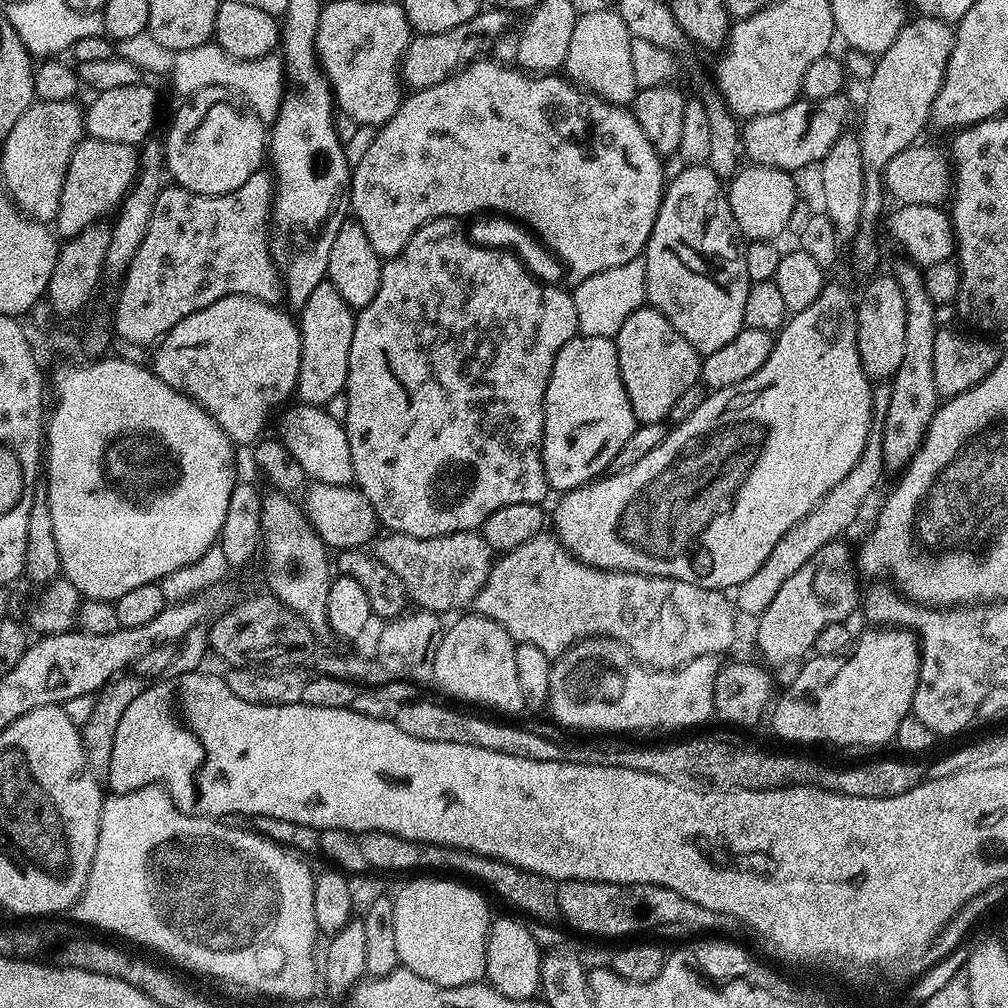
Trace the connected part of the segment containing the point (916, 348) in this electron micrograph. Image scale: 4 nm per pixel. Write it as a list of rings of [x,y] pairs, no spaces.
[[[903,262],[894,269],[902,298],[906,298],[906,343],[902,349],[902,366],[890,381],[890,406],[882,413],[882,458],[889,473],[899,474],[907,468],[922,446],[930,422],[938,407],[934,386],[934,338],[938,331],[935,318],[937,304],[926,294],[924,273],[917,265]]]

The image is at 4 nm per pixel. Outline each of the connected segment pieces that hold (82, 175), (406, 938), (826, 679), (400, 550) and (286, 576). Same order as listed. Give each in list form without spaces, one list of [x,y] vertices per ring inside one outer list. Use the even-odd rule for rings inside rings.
[[[91,138],[81,140],[66,170],[66,182],[62,186],[62,198],[54,221],[55,231],[64,238],[77,236],[78,233],[108,218],[104,216],[111,217],[131,190],[139,169],[140,157],[133,145],[102,142]]]
[[[436,878],[440,880],[412,880],[400,893],[394,896],[394,933],[397,942],[397,958],[403,967],[414,970],[422,978],[426,978],[435,984],[441,984],[447,988],[462,986],[463,984],[475,984],[485,979],[484,967],[486,966],[486,938],[488,937],[488,925],[490,915],[488,916],[488,904],[472,888],[467,888],[464,884],[455,884],[452,878]]]
[[[903,626],[865,629],[847,650],[836,656],[813,655],[799,665],[800,673],[793,678],[792,685],[775,697],[770,708],[772,728],[782,739],[796,744],[865,744],[868,748],[895,741],[898,725],[911,713],[914,690],[920,681],[920,642],[915,631]]]
[[[479,531],[455,532],[434,538],[414,538],[410,534],[393,532],[375,541],[374,555],[389,570],[394,570],[406,586],[411,603],[417,609],[445,614],[473,603],[482,590],[494,563],[492,547]]]
[[[275,490],[269,491],[264,498],[262,548],[265,553],[268,551],[268,569],[264,572],[268,579],[267,591],[294,614],[298,614],[298,618],[306,622],[317,641],[324,642],[334,636],[332,627],[328,625],[326,610],[326,598],[334,579],[334,572],[330,567],[330,552],[304,517],[303,507],[292,500],[295,499],[291,495]]]

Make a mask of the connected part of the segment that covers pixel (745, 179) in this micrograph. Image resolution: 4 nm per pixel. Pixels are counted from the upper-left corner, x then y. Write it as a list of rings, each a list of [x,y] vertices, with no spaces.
[[[756,162],[748,167],[752,168],[741,167],[727,185],[730,210],[738,222],[741,237],[745,241],[775,241],[776,236],[789,231],[791,215],[794,214],[798,203],[796,184],[792,181],[795,180],[793,173],[774,168],[768,162]]]

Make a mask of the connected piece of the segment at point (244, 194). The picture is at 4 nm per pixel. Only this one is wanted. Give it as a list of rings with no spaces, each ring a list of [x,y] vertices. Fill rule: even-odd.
[[[271,171],[250,174],[238,190],[221,196],[203,196],[179,186],[171,187],[164,186],[158,194],[146,236],[119,285],[120,297],[116,300],[112,324],[116,327],[115,335],[126,342],[155,345],[161,336],[178,326],[182,318],[227,296],[249,296],[263,304],[275,305],[285,299],[284,282],[268,249],[268,225],[274,195]]]

